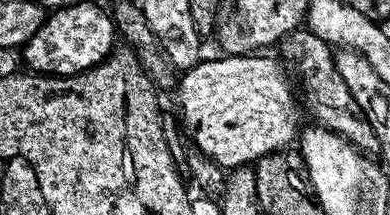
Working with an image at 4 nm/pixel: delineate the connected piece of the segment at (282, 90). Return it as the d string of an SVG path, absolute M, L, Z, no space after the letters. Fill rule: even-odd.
M234 54L202 60L180 75L175 89L177 106L187 129L193 133L192 145L222 168L236 168L256 163L257 159L284 150L298 137L297 98L285 70L273 58Z

